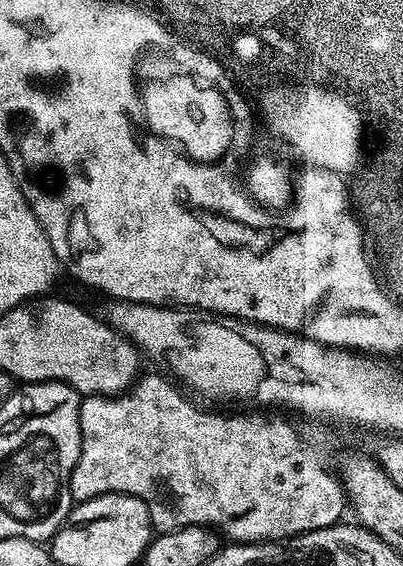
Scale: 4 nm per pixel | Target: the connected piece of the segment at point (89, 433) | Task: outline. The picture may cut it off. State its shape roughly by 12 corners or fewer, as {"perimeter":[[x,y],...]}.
{"perimeter":[[168,377],[82,397],[74,503],[273,544],[345,493],[283,419]]}

